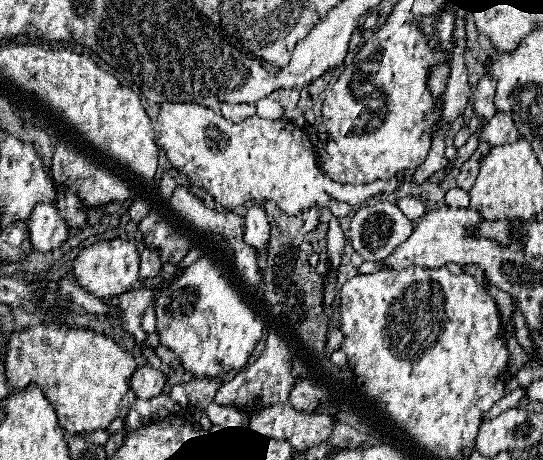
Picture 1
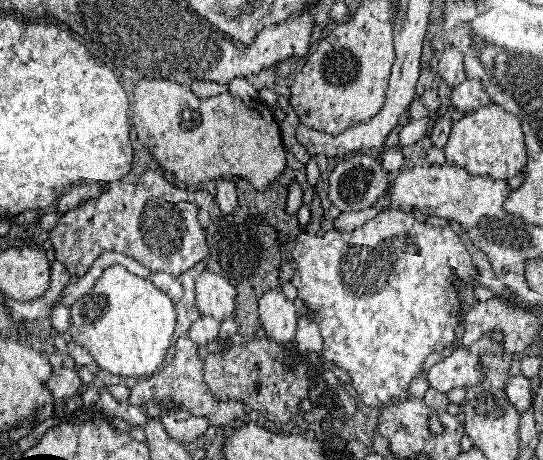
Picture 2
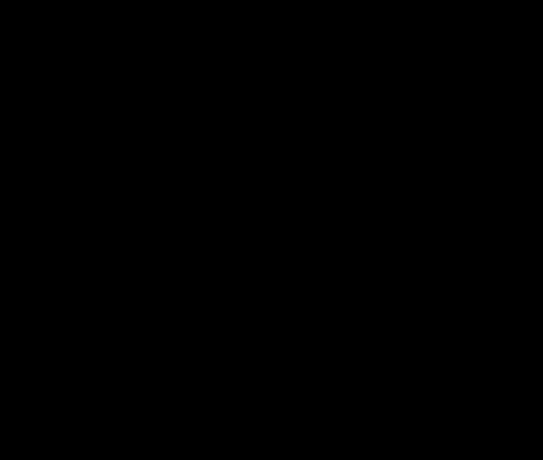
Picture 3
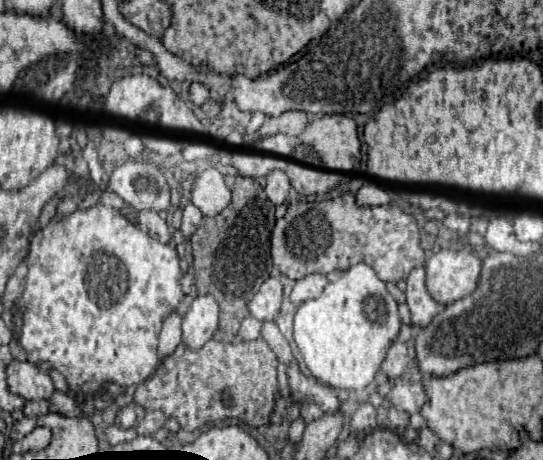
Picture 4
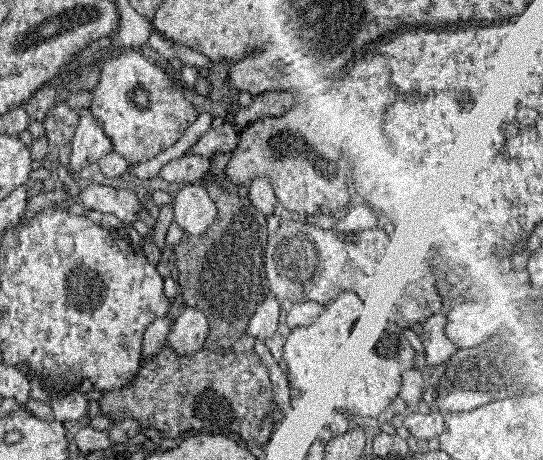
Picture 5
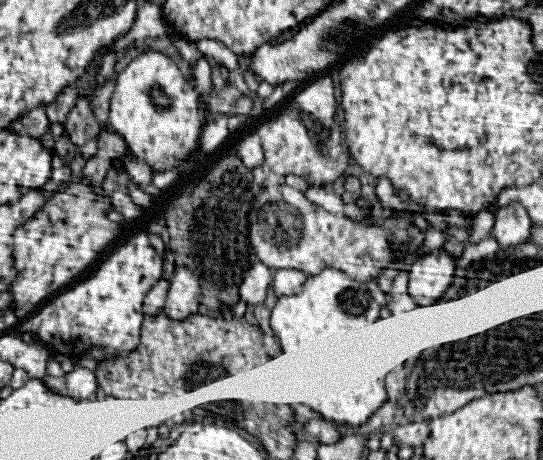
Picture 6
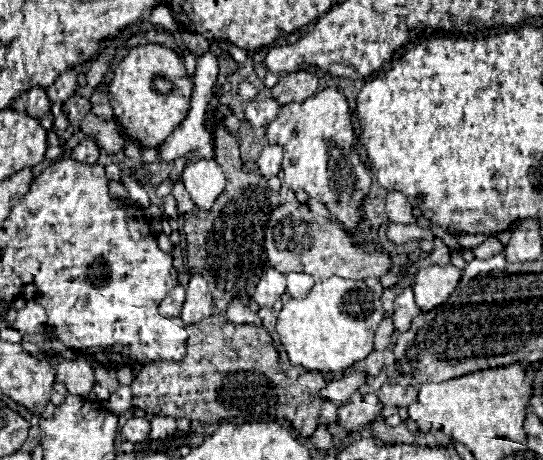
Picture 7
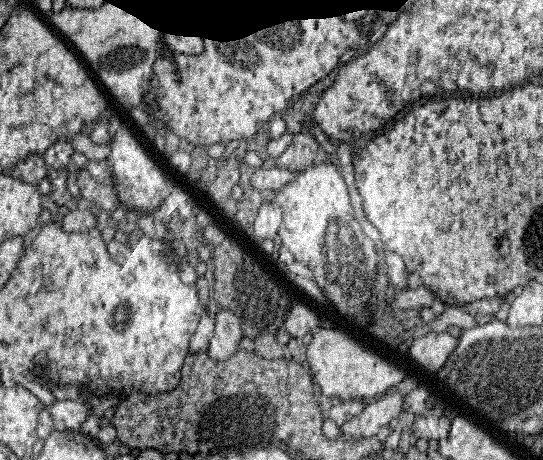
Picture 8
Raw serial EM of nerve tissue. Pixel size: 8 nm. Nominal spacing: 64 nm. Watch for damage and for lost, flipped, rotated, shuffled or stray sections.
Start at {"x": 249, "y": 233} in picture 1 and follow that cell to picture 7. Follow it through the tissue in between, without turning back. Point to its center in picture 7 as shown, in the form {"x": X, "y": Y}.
{"x": 269, "y": 164}

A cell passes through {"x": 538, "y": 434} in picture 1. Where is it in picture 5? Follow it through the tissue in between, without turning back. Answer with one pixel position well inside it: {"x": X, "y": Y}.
{"x": 6, "y": 382}

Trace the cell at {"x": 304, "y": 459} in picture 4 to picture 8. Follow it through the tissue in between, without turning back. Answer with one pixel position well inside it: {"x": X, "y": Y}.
{"x": 379, "y": 414}

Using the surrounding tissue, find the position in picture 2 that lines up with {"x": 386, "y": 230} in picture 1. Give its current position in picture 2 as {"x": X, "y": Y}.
{"x": 362, "y": 181}

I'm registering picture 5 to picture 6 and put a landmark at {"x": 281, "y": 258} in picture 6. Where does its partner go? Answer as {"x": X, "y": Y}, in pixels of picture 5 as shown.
{"x": 296, "y": 292}

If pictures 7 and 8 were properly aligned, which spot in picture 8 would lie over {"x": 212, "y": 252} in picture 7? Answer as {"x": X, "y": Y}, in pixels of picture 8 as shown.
{"x": 240, "y": 288}

